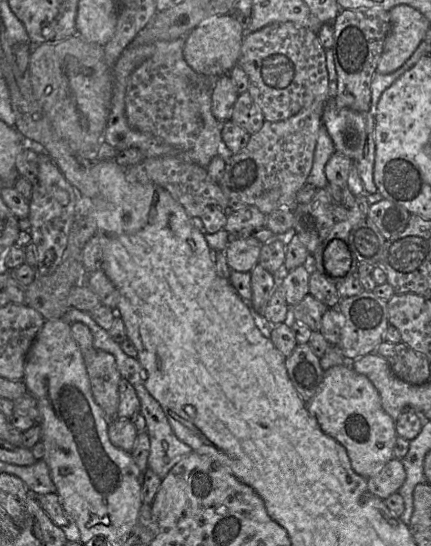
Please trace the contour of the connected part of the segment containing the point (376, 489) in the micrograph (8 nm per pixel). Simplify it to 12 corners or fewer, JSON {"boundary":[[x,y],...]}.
{"boundary":[[394,457],[367,478],[373,495],[384,500],[405,479],[404,466]]}

